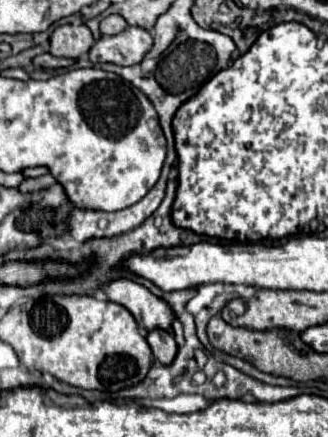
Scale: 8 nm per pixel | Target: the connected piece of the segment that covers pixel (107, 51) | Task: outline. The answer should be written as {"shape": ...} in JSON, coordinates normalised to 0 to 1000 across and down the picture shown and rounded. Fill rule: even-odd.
{"shape":[[[393,59],[369,78],[308,82],[271,114],[277,142],[345,142],[363,151],[405,151],[460,114],[466,87],[424,59]]]}

